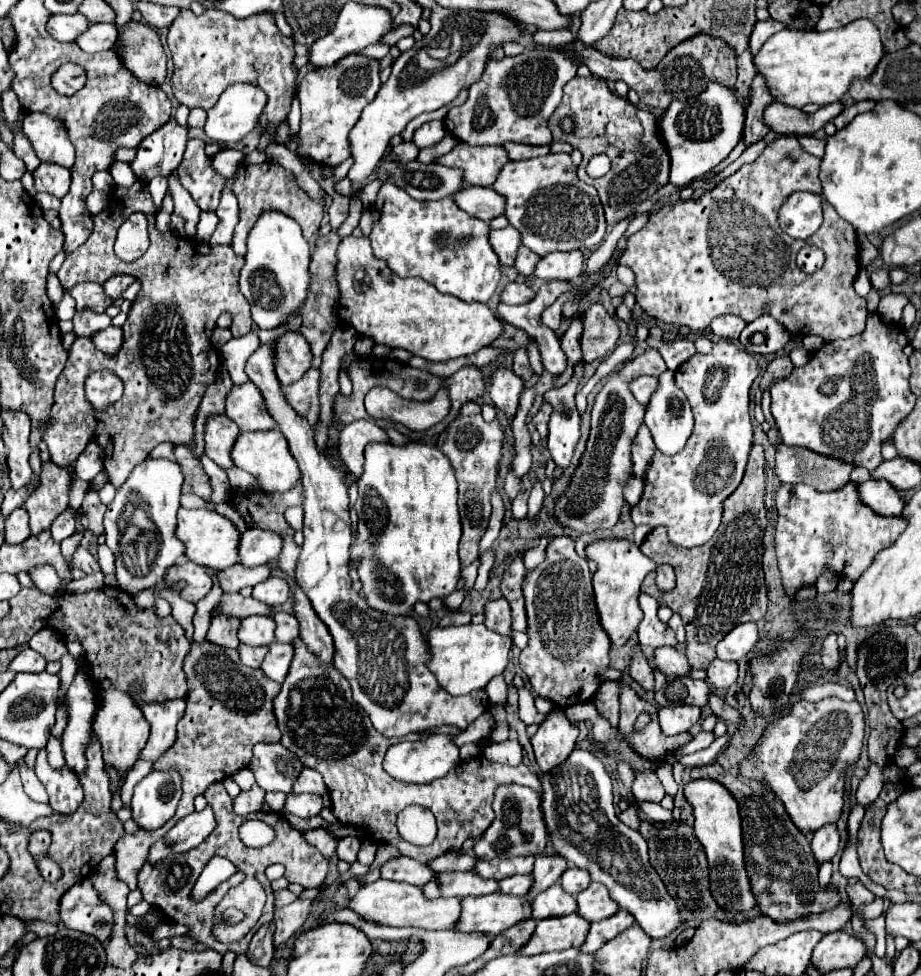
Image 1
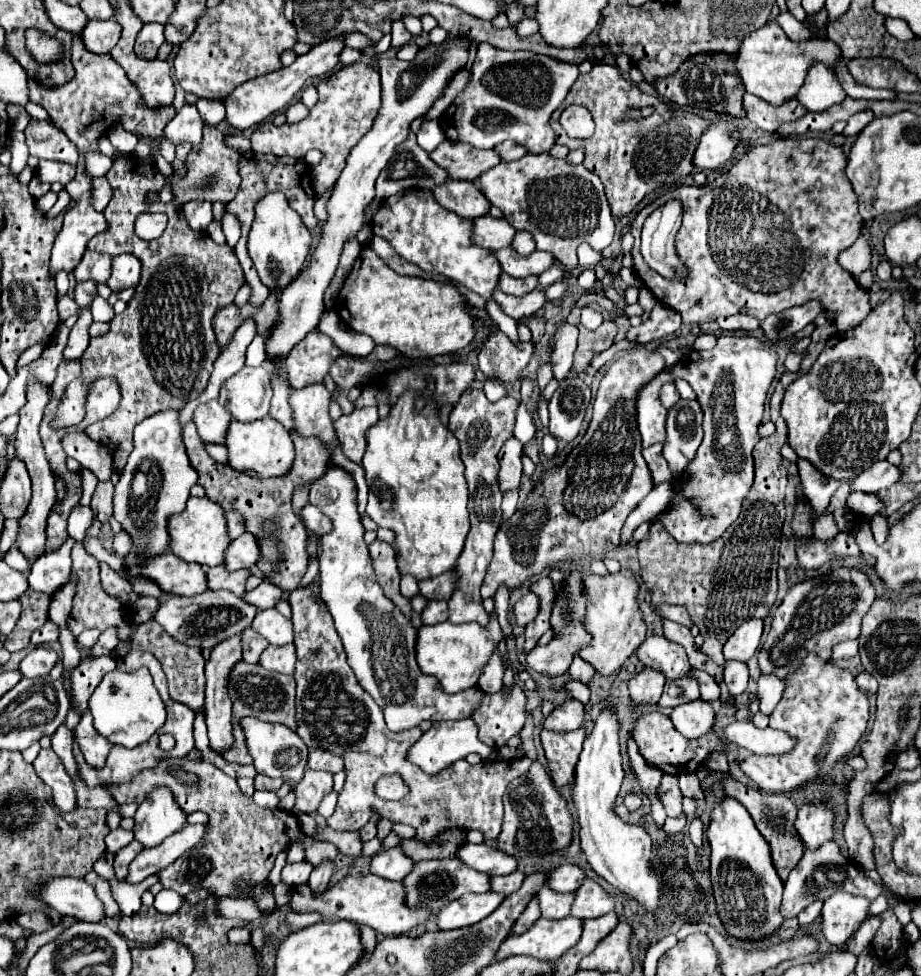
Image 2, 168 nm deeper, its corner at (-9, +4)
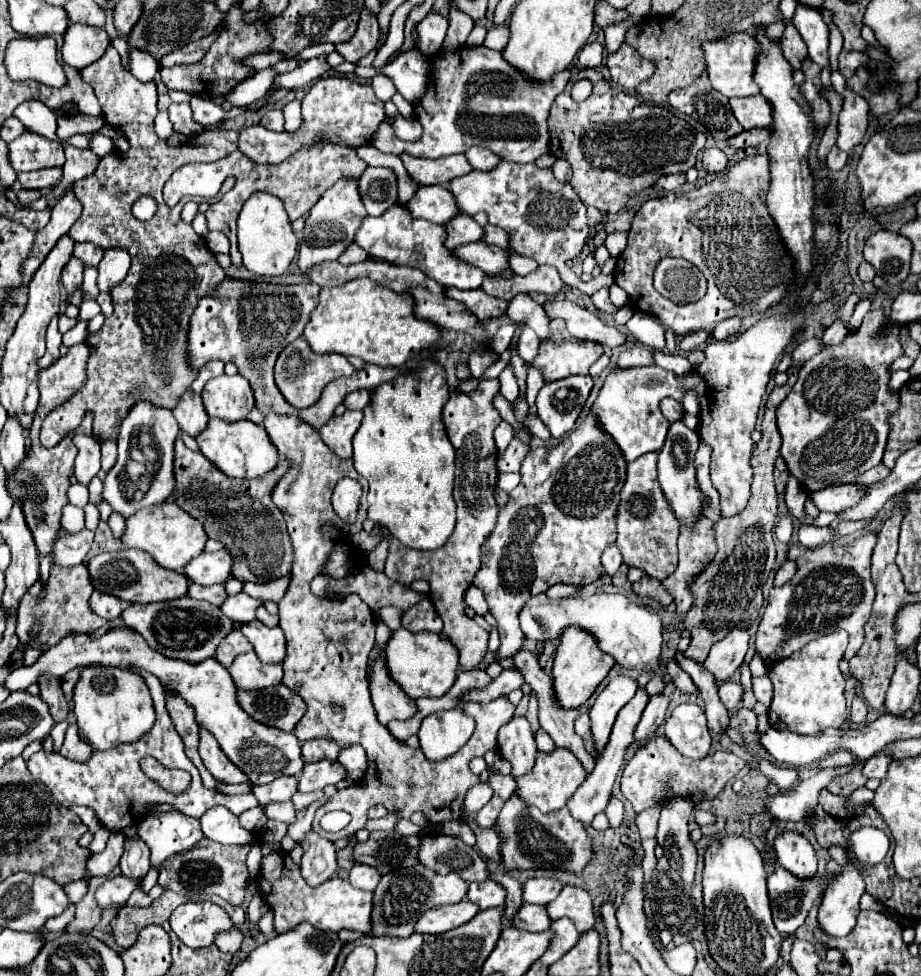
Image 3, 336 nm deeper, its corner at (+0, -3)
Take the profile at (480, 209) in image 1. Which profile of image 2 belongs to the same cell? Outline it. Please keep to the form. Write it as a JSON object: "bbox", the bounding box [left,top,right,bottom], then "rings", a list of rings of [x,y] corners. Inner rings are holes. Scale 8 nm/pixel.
{"bbox":[431,181,491,219],"rings":[[[447,181],[439,187],[433,187],[431,193],[435,195],[437,203],[443,203],[443,207],[447,207],[447,211],[453,211],[467,219],[487,215],[491,207],[491,203],[475,187],[475,183],[467,181]]]}

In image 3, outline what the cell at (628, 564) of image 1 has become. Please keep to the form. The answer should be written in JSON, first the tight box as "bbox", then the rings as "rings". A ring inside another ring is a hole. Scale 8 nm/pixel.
{"bbox":[554,626,614,708],"rings":[[[568,626],[562,634],[556,658],[554,658],[554,690],[556,698],[564,708],[578,708],[582,706],[598,688],[598,684],[608,676],[610,668],[614,666],[614,658],[600,650],[598,640],[580,626]]]}

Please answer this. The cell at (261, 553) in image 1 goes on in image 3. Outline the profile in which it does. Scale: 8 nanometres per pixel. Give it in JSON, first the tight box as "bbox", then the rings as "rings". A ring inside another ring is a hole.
{"bbox":[184,550,234,586],"rings":[[[218,550],[214,554],[202,552],[190,566],[186,566],[184,574],[190,582],[202,584],[202,586],[212,586],[212,584],[224,584],[230,574],[232,574],[232,564],[234,558],[228,550]]]}

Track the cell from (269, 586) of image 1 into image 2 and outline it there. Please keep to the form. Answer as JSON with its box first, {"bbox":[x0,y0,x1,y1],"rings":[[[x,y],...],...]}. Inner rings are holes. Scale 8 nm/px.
{"bbox":[243,581,283,609],"rings":[[[263,581],[253,591],[245,591],[243,599],[247,599],[247,603],[255,605],[257,609],[269,609],[269,607],[275,607],[275,603],[281,599],[281,593],[283,591],[279,587],[273,587],[271,583]]]}

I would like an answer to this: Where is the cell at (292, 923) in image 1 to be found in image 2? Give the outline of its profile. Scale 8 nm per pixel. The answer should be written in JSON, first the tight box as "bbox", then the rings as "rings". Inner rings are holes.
{"bbox":[309,861,335,893],"rings":[[[333,861],[331,863],[321,863],[319,867],[313,867],[311,877],[309,877],[309,885],[311,885],[313,893],[321,893],[321,891],[325,891],[329,887],[333,869],[335,869]]]}

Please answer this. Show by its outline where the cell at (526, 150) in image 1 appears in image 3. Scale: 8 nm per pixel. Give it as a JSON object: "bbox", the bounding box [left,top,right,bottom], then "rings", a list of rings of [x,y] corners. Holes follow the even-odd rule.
{"bbox":[466,148,502,172],"rings":[[[470,148],[466,152],[466,158],[470,158],[470,164],[476,168],[476,170],[482,170],[482,172],[488,172],[488,170],[494,170],[494,166],[498,166],[502,162],[500,156],[494,156],[492,150],[486,150],[486,148]]]}

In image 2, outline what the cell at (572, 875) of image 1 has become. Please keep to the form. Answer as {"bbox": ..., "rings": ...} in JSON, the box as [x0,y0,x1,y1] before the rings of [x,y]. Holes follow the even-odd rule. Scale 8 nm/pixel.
{"bbox":[547,865,585,893],"rings":[[[559,865],[547,877],[547,887],[557,893],[575,893],[583,883],[585,873],[577,865]]]}

